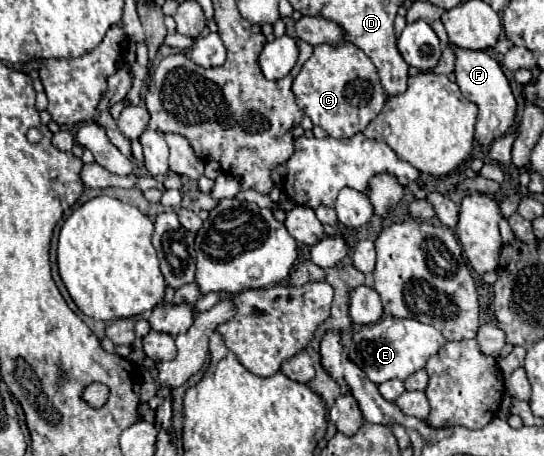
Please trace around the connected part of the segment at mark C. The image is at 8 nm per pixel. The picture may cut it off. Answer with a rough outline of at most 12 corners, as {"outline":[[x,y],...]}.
{"outline":[[352,43],[314,47],[292,83],[328,135],[364,131],[386,93]]}

